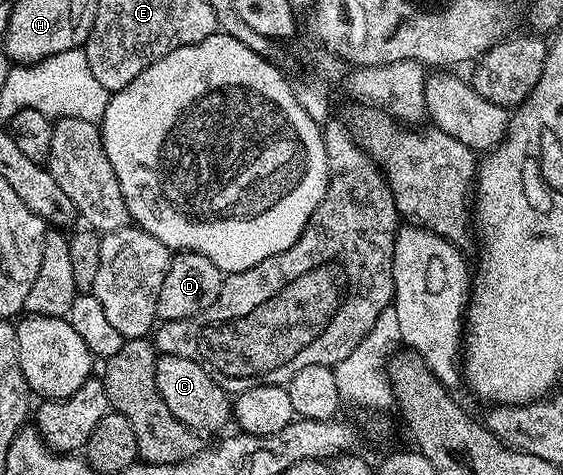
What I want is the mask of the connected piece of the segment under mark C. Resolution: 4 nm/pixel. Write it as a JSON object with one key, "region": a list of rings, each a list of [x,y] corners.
{"region":[[[159,355],[155,360],[155,380],[161,401],[169,405],[169,413],[173,413],[173,417],[177,417],[177,421],[184,423],[190,431],[219,431],[227,422],[232,422],[232,396],[217,385],[205,369],[201,369],[197,361],[176,355]]]}

